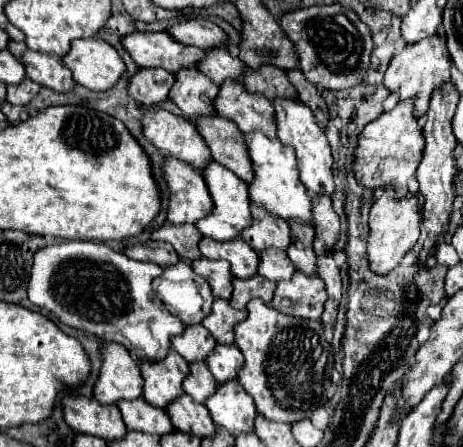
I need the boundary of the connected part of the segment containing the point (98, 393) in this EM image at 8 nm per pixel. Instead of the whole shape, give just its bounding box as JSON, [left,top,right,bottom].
[94,343,144,405]

